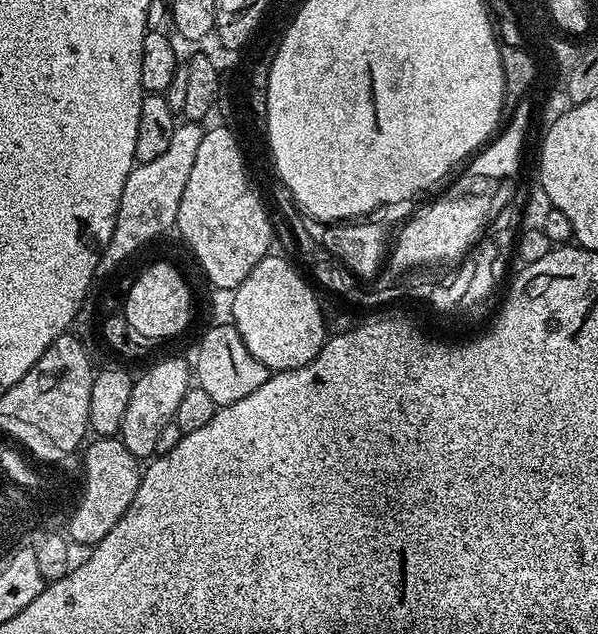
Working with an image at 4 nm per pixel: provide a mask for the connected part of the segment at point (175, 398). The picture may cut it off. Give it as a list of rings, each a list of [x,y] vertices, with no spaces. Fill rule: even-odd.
[[[163,359],[155,363],[143,376],[136,378],[129,393],[129,406],[125,408],[125,417],[121,417],[121,429],[118,439],[140,461],[147,461],[156,454],[157,437],[161,429],[169,425],[177,413],[177,405],[181,405],[181,397],[185,397],[188,387],[193,383],[193,371],[183,359]]]

